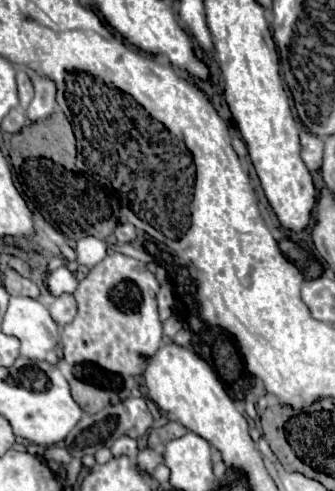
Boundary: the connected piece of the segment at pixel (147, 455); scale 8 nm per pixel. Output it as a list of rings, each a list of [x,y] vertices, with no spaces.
[[[144,446],[142,452],[138,452],[138,466],[144,468],[146,472],[154,472],[154,468],[162,462],[162,452],[158,452],[156,448]]]

